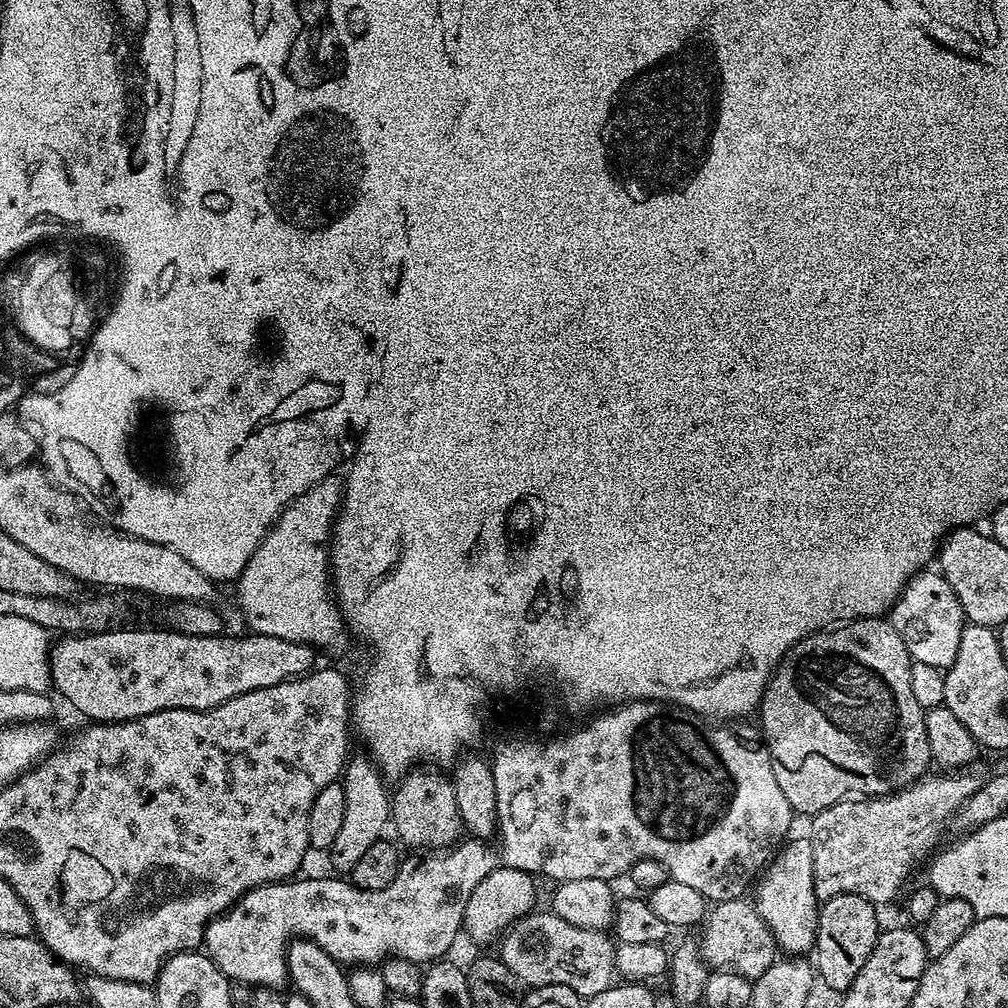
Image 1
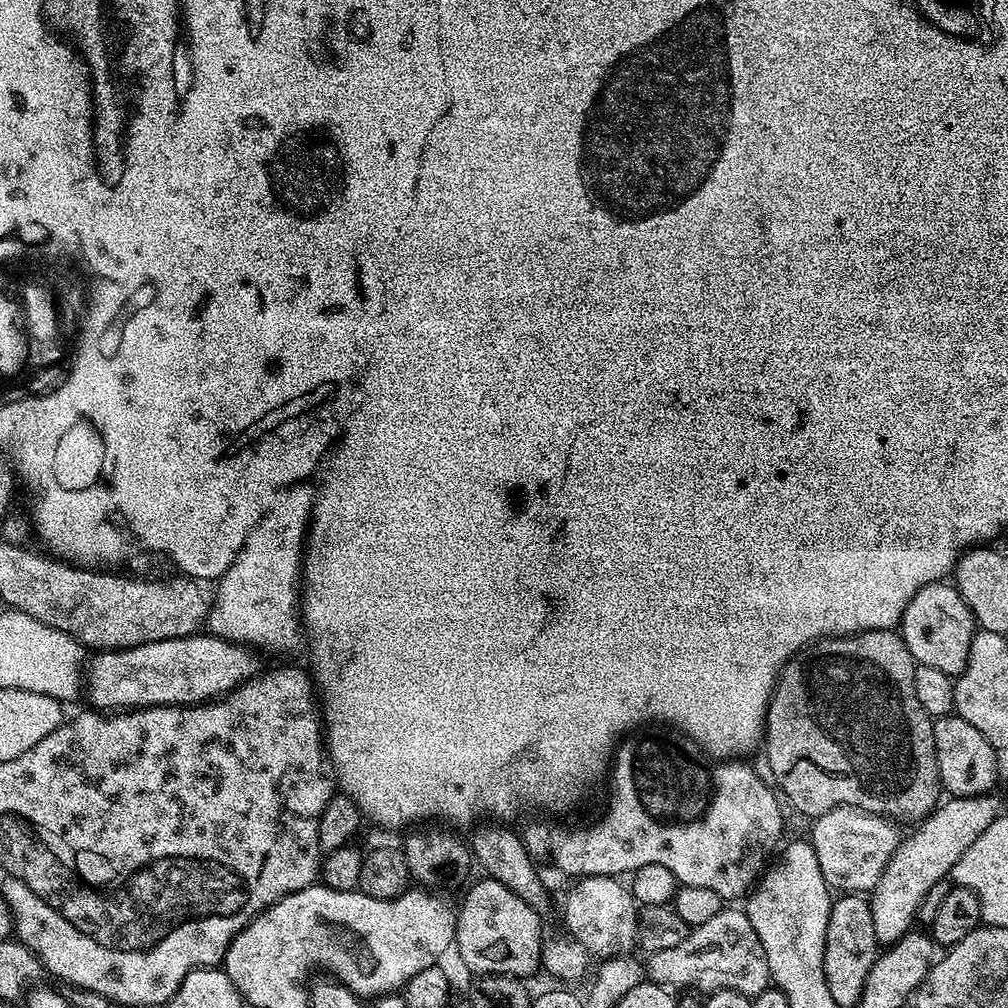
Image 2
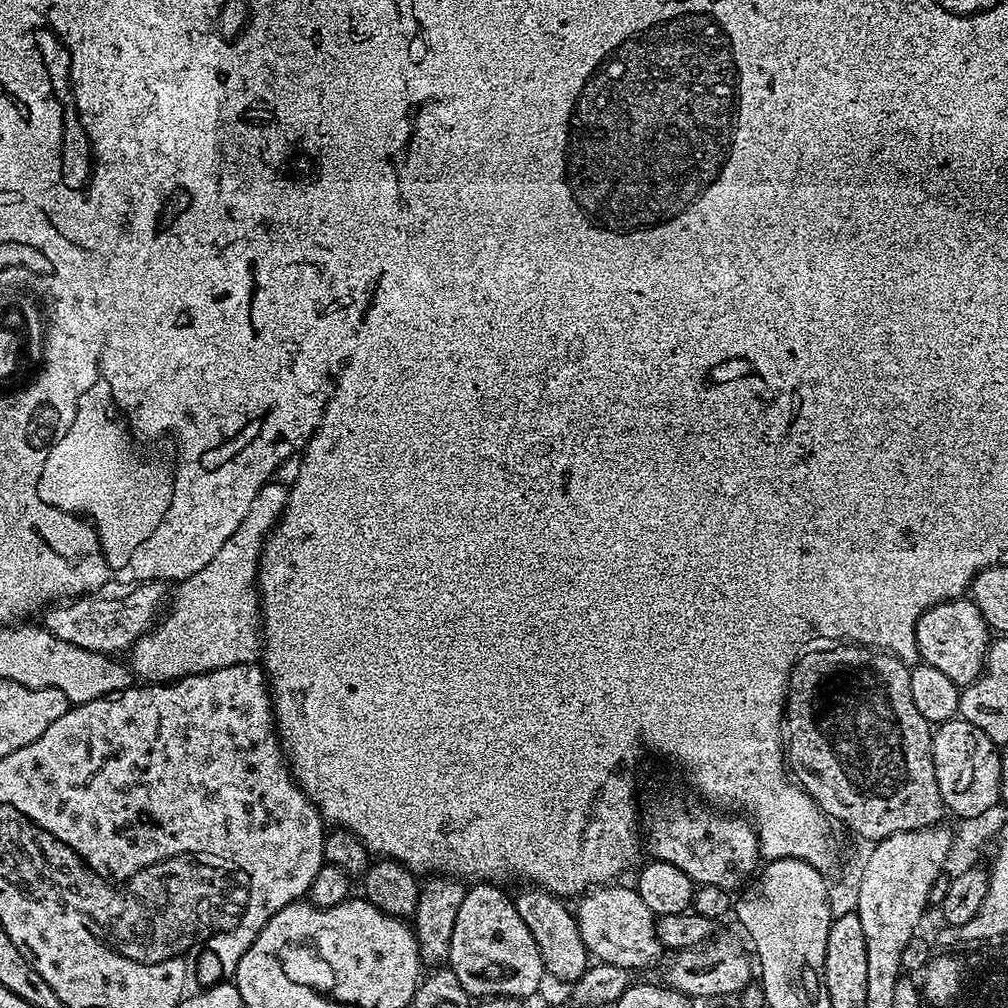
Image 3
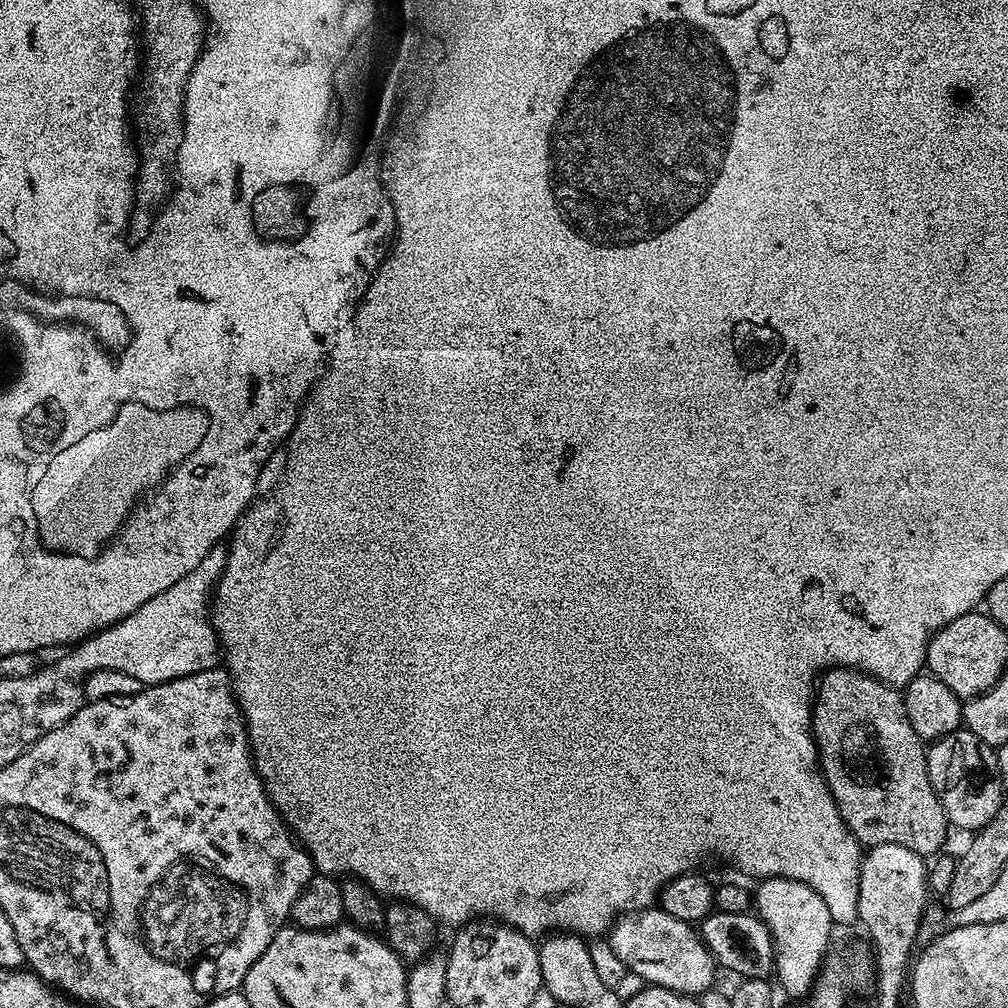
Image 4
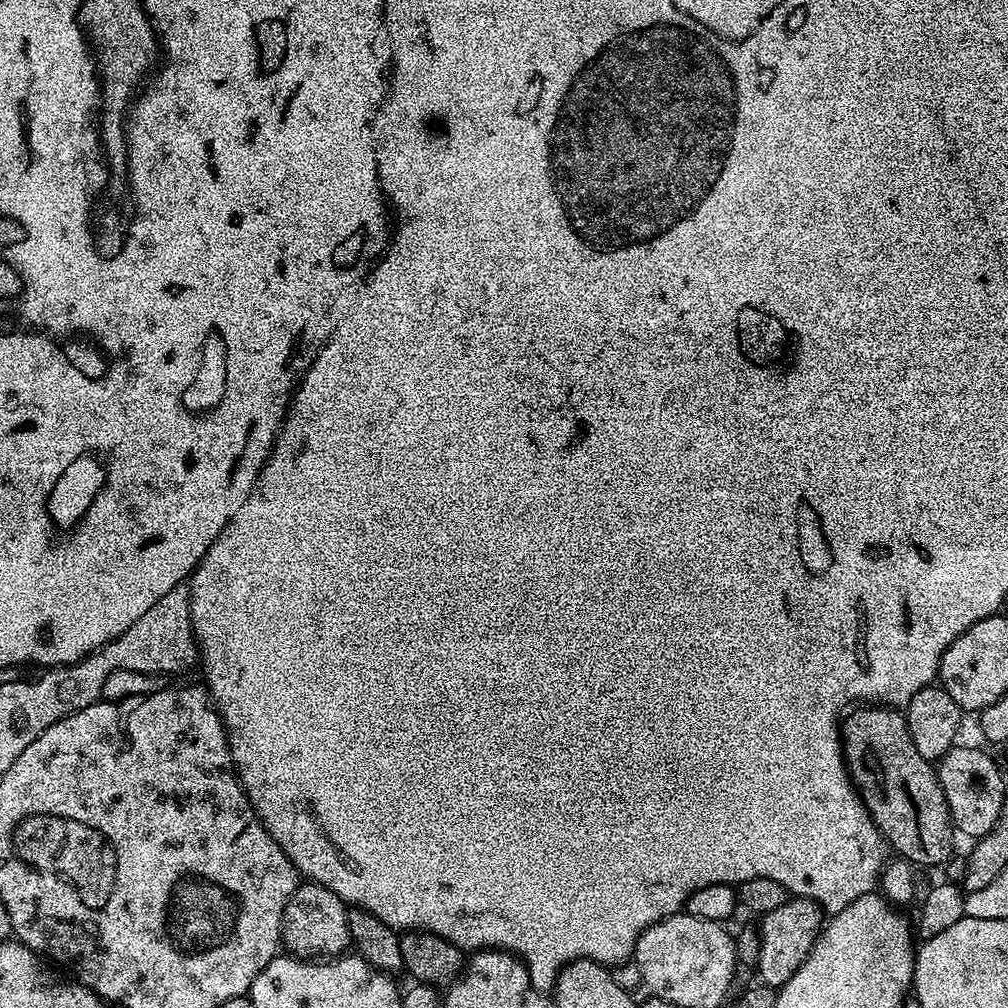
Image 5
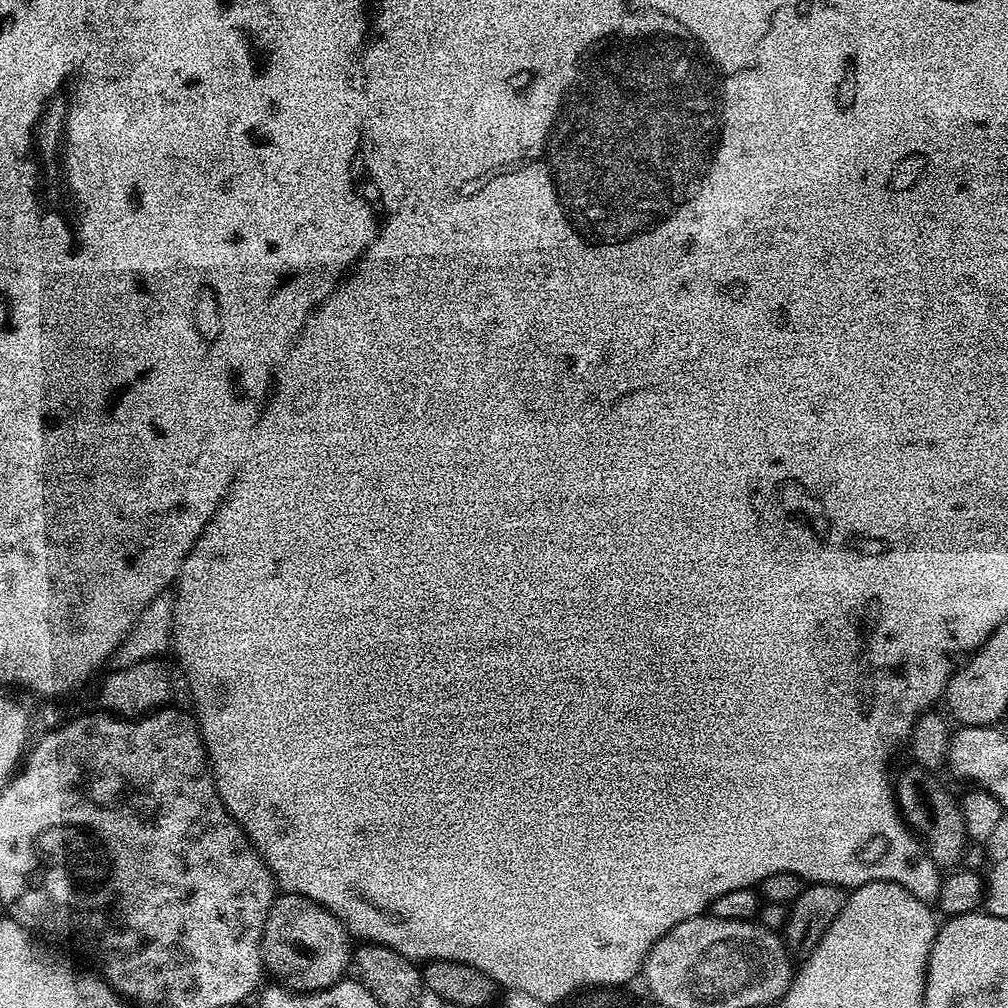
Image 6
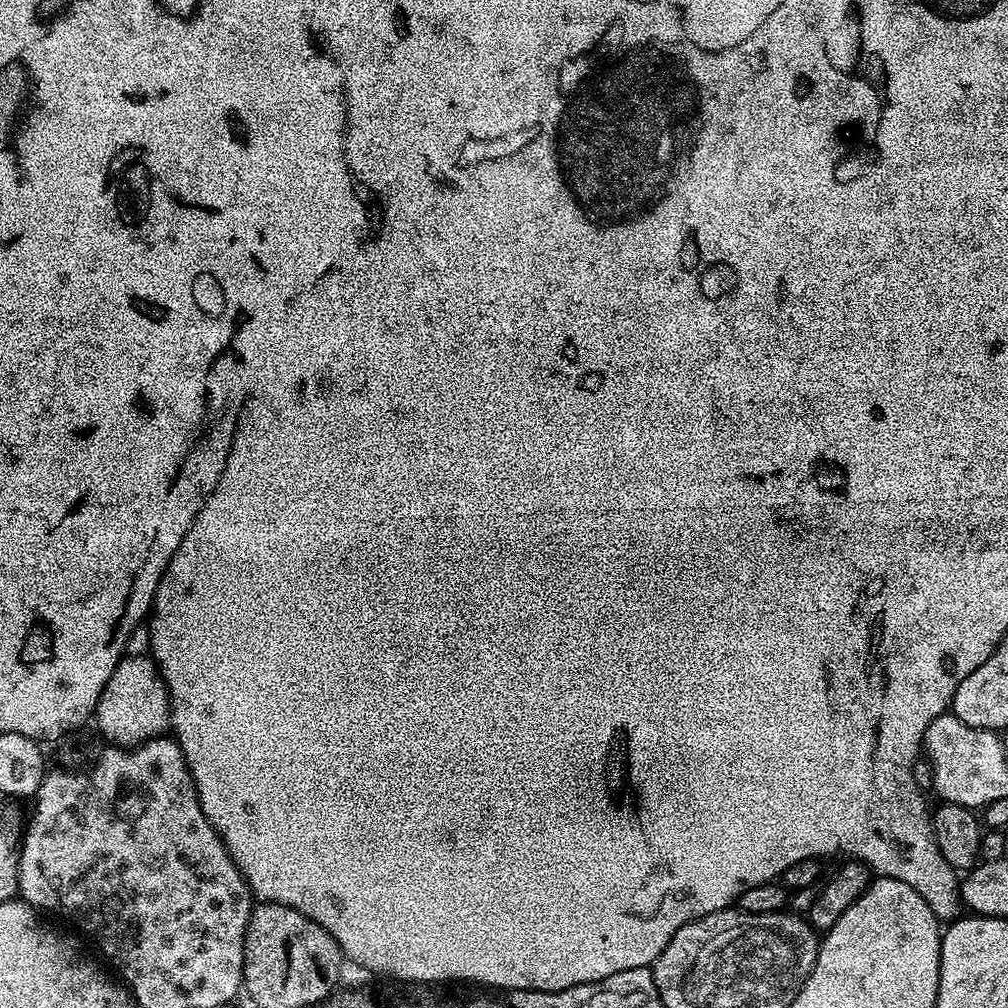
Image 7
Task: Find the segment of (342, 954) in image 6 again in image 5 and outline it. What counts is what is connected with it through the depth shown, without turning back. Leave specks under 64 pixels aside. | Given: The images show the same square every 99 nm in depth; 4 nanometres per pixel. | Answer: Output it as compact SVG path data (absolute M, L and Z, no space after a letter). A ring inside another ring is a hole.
M301 882L286 902L282 922L282 944L291 955L319 961L321 958L335 958L349 951L348 908L344 900L326 886Z

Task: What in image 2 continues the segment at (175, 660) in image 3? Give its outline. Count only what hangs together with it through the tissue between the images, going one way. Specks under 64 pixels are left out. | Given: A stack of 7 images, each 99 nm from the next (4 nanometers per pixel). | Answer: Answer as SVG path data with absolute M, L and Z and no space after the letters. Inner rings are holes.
M301 482L293 485L289 492L277 496L270 510L258 521L254 530L250 530L244 548L234 558L232 565L215 581L216 601L211 601L206 619L206 628L211 635L232 640L261 653L288 652L299 644L301 647L302 617L298 609L302 599L302 565L312 506L317 494L317 489L310 485L311 483Z

